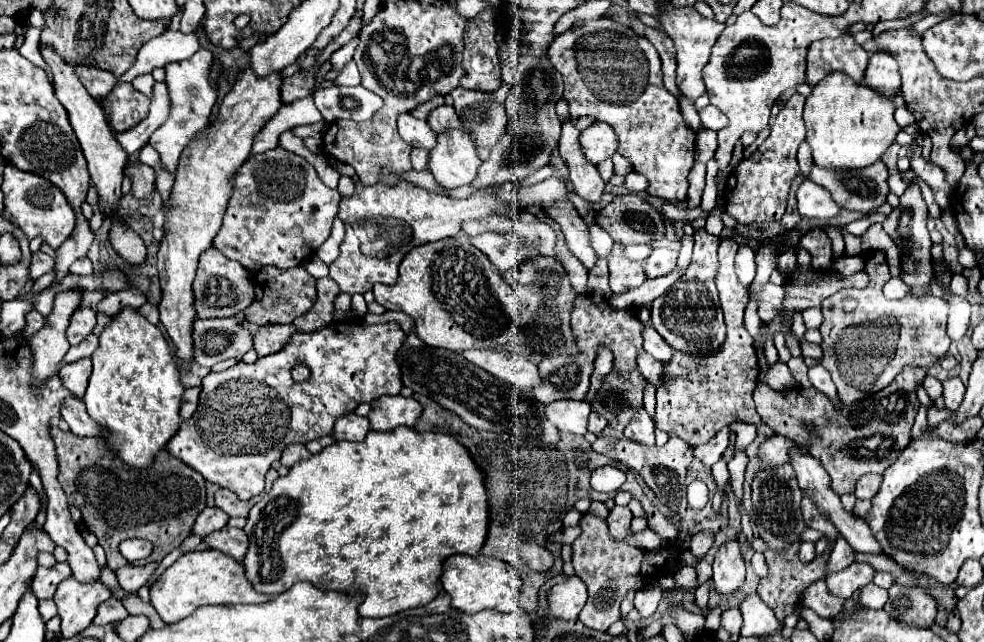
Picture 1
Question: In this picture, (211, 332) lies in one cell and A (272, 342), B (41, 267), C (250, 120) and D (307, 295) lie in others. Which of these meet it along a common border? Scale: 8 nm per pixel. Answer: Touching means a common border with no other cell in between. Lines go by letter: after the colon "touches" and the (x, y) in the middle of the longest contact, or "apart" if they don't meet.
A: touches (252, 339)
B: apart
C: touches (192, 339)
D: touches (245, 322)

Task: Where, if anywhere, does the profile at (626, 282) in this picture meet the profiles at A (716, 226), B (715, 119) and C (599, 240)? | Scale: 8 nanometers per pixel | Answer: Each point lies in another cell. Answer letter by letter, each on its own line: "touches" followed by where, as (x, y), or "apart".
A: apart
B: apart
C: touches (610, 249)

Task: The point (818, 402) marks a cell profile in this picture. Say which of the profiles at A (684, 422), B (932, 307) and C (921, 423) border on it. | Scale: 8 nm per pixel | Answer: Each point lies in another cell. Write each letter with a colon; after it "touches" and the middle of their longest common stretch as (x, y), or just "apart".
A: touches (754, 404)
B: touches (885, 386)
C: touches (913, 423)

